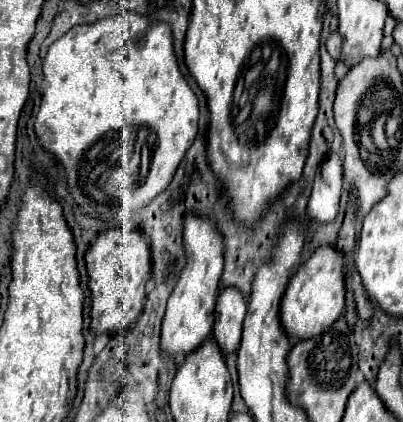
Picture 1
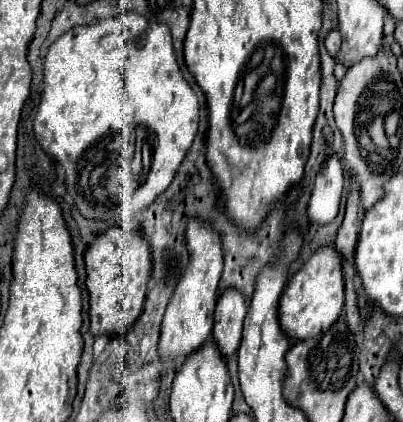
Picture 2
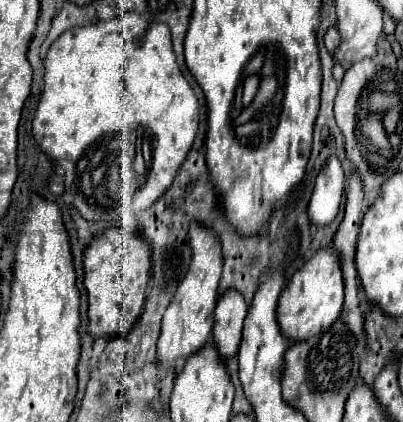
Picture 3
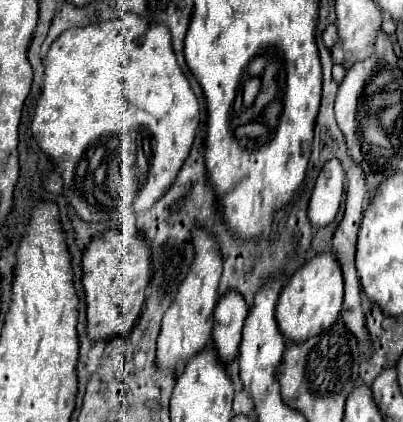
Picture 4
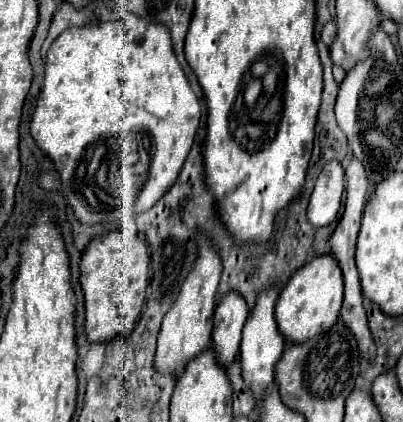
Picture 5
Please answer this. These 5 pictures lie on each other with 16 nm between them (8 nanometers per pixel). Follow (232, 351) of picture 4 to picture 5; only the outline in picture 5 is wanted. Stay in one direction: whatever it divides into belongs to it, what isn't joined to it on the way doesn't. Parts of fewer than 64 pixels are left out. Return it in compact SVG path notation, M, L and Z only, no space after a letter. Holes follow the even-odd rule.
M238 292L224 296L214 312L214 352L222 366L228 366L240 352L242 328L248 318L248 306Z

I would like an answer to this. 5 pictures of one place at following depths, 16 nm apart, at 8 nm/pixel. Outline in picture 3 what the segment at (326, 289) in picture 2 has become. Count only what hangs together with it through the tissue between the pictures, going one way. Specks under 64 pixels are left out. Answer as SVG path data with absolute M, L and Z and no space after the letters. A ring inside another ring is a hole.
M322 248L300 270L292 274L288 286L282 290L278 300L278 324L286 338L290 340L308 340L328 330L340 316L344 304L344 276L340 256L336 250Z

